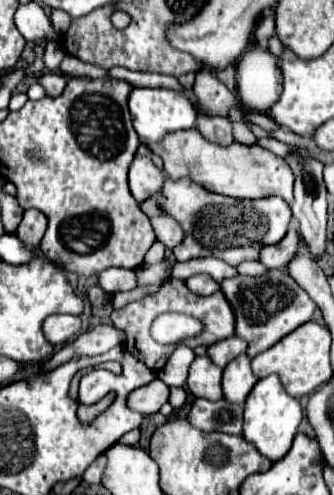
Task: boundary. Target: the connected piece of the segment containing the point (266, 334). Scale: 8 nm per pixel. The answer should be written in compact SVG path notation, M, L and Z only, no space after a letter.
M268 270L262 276L236 274L222 280L222 292L236 318L236 334L248 342L248 356L256 356L258 352L268 350L286 334L310 322L318 310L314 300L308 298L304 288L300 288L286 270Z

